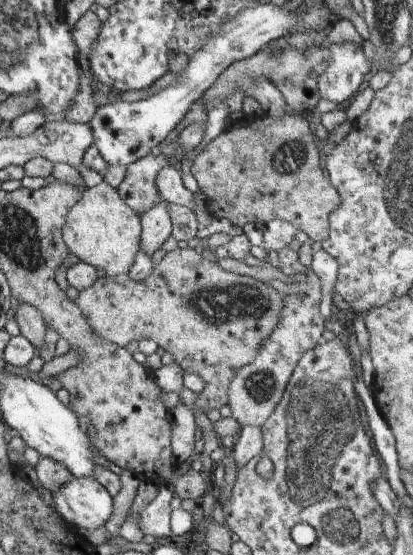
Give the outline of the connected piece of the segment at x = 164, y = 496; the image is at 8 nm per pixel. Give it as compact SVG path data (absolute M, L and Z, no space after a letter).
M173 484L160 485L156 497L141 511L139 524L144 536L148 534L160 539L173 535L170 525L173 510L170 503L175 496L174 493Z

